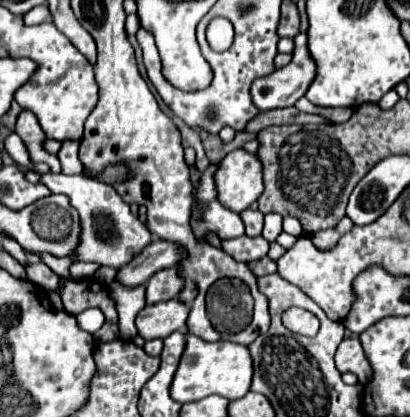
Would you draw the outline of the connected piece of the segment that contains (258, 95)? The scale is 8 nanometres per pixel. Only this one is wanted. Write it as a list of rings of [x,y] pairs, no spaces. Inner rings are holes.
[[[298,33],[294,37],[292,61],[280,71],[260,77],[252,83],[252,103],[260,111],[292,107],[306,93],[306,87],[314,79],[314,71],[316,67],[306,47],[306,33]]]

